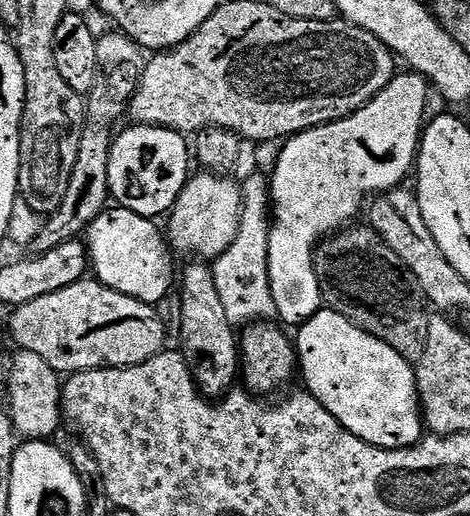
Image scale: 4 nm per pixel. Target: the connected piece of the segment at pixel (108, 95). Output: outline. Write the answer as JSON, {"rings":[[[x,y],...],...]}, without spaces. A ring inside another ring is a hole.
{"rings":[[[116,29],[110,32],[110,35],[102,34],[97,40],[97,76],[85,104],[87,122],[85,130],[81,132],[79,157],[75,157],[75,165],[71,169],[67,197],[63,197],[63,205],[59,205],[59,209],[44,220],[38,236],[28,243],[27,251],[30,256],[41,255],[44,251],[63,245],[69,239],[84,236],[88,227],[110,202],[109,154],[115,138],[113,126],[126,116],[147,62],[145,48],[140,47],[134,39]]]}

